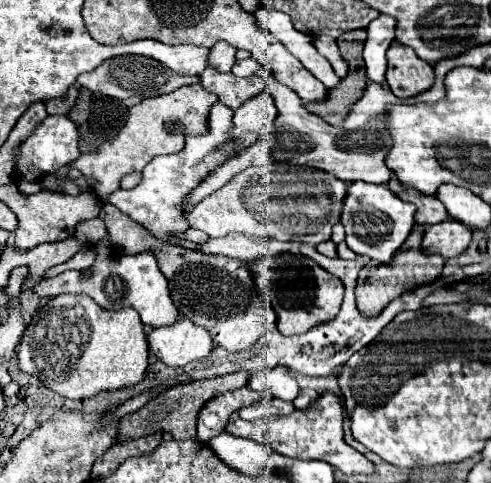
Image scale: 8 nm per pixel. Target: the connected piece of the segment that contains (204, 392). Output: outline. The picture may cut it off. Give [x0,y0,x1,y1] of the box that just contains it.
[117,370,247,442]

